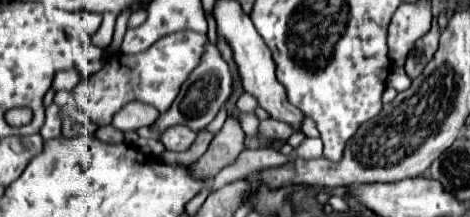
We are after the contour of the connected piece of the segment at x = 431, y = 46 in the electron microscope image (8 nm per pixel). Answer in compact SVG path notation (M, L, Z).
M437 17L431 19L431 29L419 39L415 41L415 47L409 51L407 55L407 63L405 63L405 71L409 73L411 79L415 79L423 67L433 59L437 47L439 47L439 25L437 25Z

